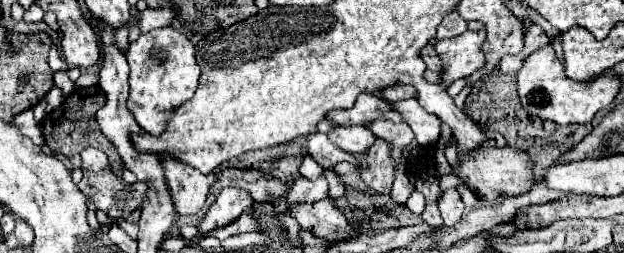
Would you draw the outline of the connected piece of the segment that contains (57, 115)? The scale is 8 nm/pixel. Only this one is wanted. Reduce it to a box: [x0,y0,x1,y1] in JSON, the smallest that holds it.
[42,87,122,175]

